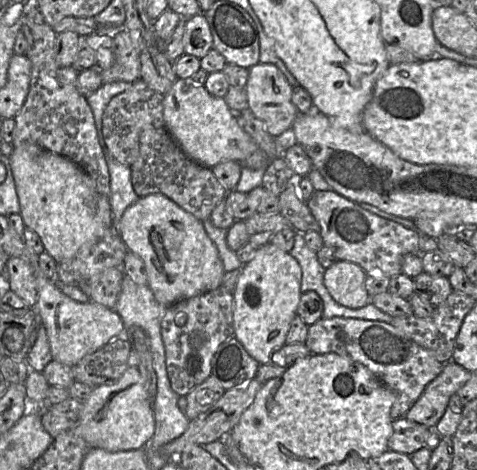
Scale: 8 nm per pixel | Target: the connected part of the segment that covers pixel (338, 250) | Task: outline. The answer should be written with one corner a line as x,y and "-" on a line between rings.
315,190
306,204
319,223
319,234
324,246
334,250
338,261
355,263
367,275
375,278
392,278
402,273
402,259
406,254
421,254
422,235
417,230
406,228
397,222
372,214
358,203
333,190

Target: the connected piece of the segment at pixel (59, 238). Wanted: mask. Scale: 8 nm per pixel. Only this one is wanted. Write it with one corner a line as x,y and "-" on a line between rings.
32,143
13,148
9,156
26,227
35,231
57,263
73,258
88,241
100,240
112,227
109,197
96,190
93,179
76,163

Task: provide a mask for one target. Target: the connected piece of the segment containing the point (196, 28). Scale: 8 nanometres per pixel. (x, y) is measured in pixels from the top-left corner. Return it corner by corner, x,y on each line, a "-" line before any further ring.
204,13
187,18
183,36
184,53
201,59
213,47
211,31

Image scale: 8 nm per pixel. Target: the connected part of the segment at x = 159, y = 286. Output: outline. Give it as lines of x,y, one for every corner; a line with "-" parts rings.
163,194
139,197
114,227
128,251
138,255
145,263
148,286
160,304
168,307
221,286
225,270
203,222

